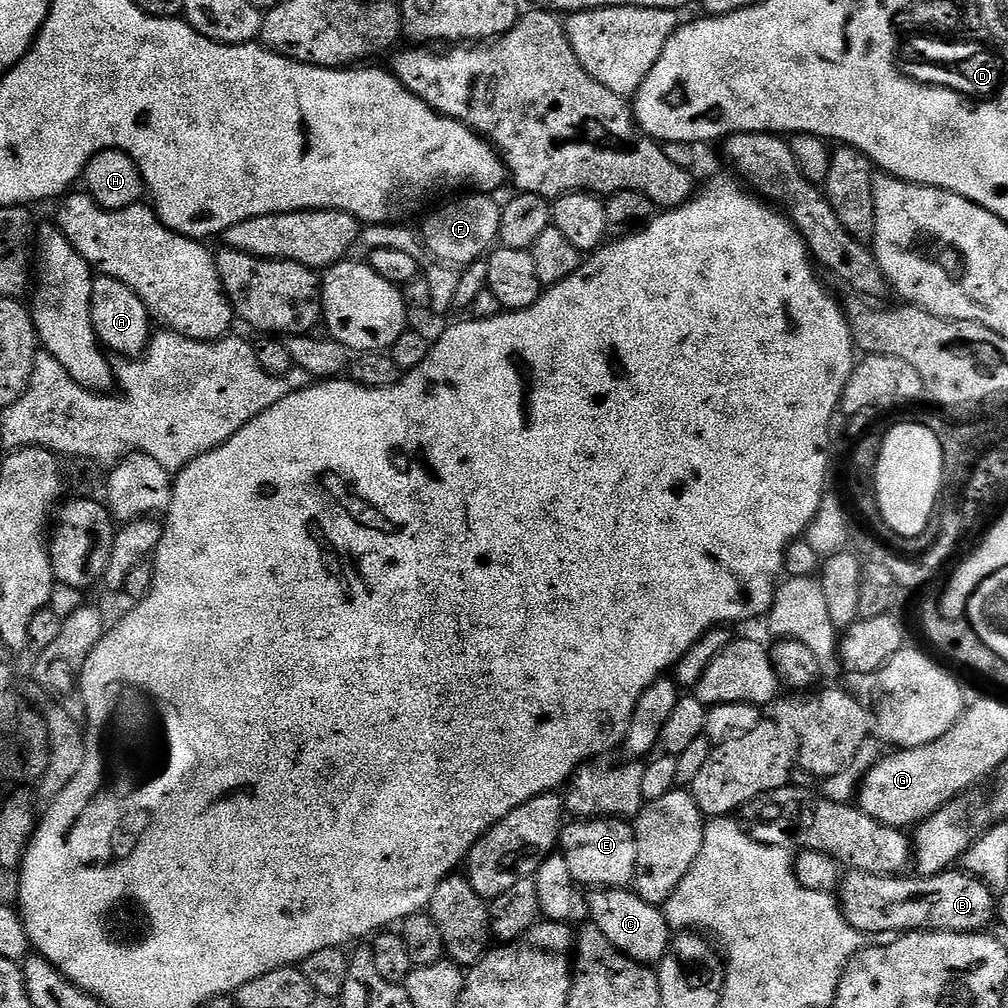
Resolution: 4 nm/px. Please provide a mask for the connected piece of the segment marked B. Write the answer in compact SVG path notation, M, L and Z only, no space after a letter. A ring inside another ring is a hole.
M848 870L843 873L838 889L838 903L846 922L862 934L903 934L921 930L983 932L991 920L997 919L996 902L991 888L963 870L949 870L936 876L879 876Z

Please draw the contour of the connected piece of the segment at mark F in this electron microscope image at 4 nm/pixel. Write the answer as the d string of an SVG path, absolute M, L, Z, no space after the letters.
M461 195L456 198L461 198L461 200L456 200L453 204L448 204L445 208L430 213L424 220L423 247L425 249L429 248L436 255L433 257L437 261L449 266L473 264L476 260L487 257L500 235L501 205L499 203L495 204L491 195L471 195Z

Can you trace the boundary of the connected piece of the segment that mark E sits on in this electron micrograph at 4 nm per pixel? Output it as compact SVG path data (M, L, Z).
M576 818L560 830L558 850L570 865L577 885L585 889L628 888L636 879L636 829L624 818Z

